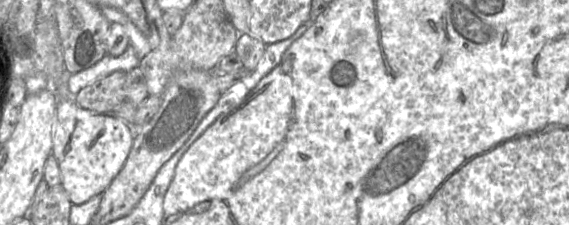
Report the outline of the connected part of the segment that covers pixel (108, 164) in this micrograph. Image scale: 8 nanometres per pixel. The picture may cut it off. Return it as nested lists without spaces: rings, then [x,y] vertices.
[[[74,97],[58,99],[52,154],[59,163],[61,185],[72,204],[81,205],[106,190],[125,164],[134,135],[131,125],[111,114],[82,109],[76,104]]]

